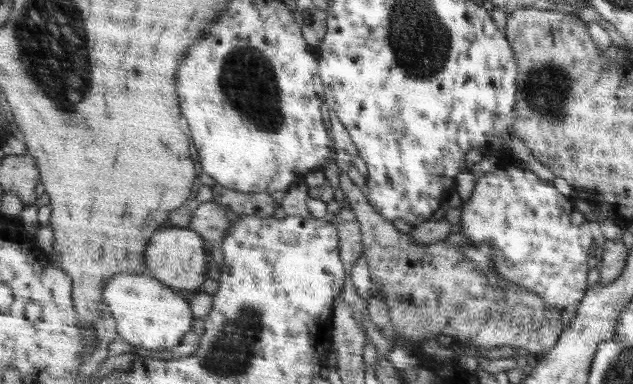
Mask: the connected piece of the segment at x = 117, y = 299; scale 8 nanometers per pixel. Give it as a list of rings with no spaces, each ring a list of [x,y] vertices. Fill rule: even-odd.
[[[143,274],[114,275],[110,285],[104,291],[104,299],[118,321],[118,329],[122,337],[136,348],[170,349],[180,345],[184,333],[192,329],[192,310],[188,307],[186,299],[176,293],[175,289],[167,287],[156,279]]]

